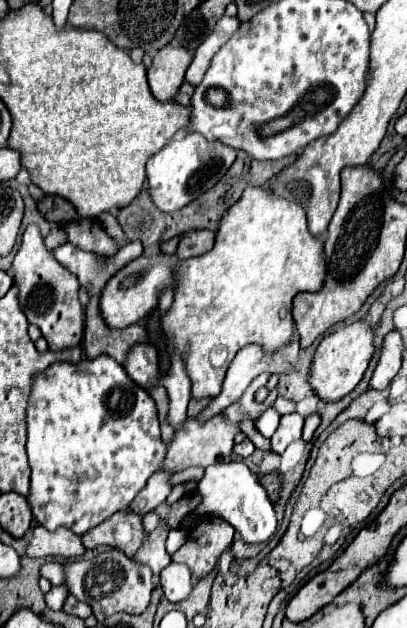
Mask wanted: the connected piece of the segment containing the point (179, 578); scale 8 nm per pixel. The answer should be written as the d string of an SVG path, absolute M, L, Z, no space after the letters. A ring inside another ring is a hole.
M170 563L160 573L160 585L164 589L164 597L170 603L184 601L192 591L190 569L184 563Z

